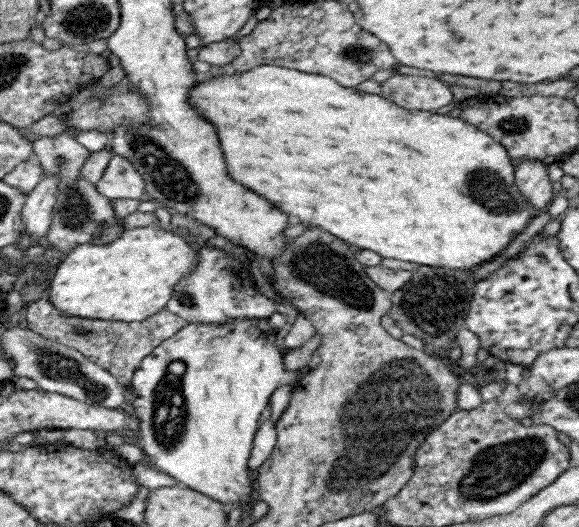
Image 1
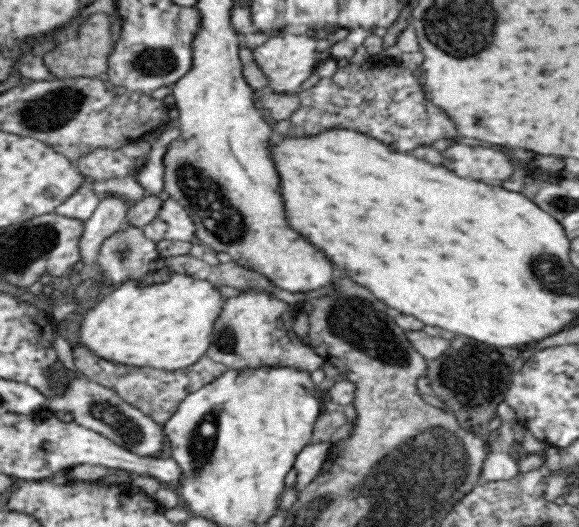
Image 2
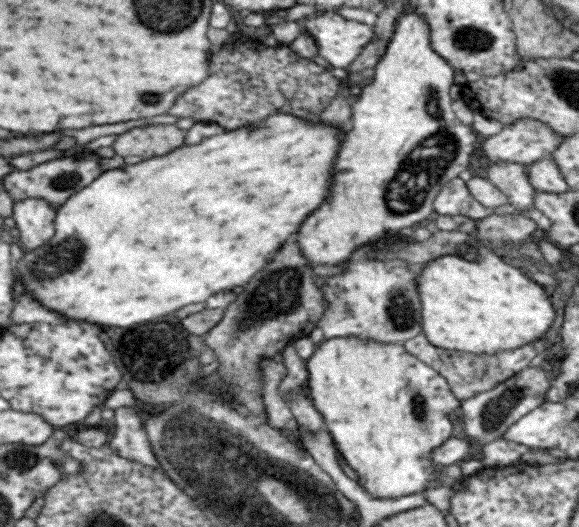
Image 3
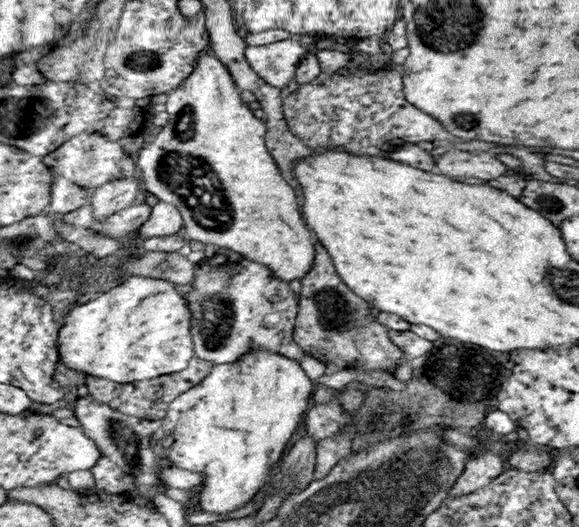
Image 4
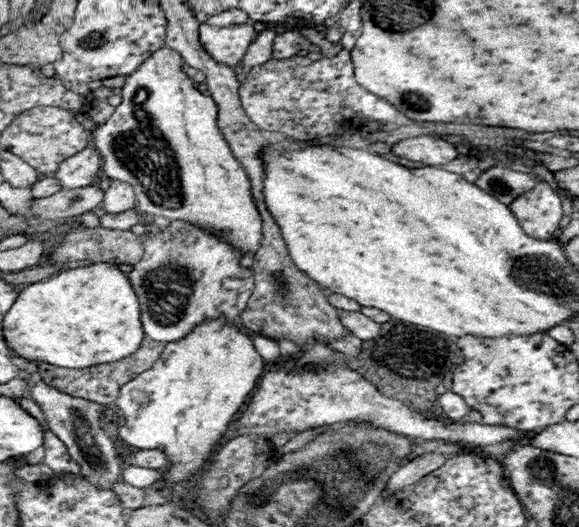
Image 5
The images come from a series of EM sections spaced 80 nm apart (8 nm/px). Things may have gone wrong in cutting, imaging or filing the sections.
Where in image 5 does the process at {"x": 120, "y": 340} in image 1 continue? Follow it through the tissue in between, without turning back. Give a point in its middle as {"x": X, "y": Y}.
{"x": 102, "y": 384}

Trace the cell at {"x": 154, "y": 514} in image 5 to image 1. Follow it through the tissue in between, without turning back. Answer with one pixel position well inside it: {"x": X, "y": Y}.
{"x": 179, "y": 517}

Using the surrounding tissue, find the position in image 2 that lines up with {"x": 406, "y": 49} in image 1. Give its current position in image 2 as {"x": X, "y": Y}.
{"x": 470, "y": 118}

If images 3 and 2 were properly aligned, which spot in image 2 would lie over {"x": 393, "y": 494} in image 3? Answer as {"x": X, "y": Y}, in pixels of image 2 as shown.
{"x": 231, "y": 516}

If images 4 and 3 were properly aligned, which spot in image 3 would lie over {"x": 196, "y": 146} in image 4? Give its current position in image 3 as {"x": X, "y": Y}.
{"x": 421, "y": 124}

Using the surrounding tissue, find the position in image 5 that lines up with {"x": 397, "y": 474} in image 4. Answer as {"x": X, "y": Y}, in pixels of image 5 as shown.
{"x": 349, "y": 456}

